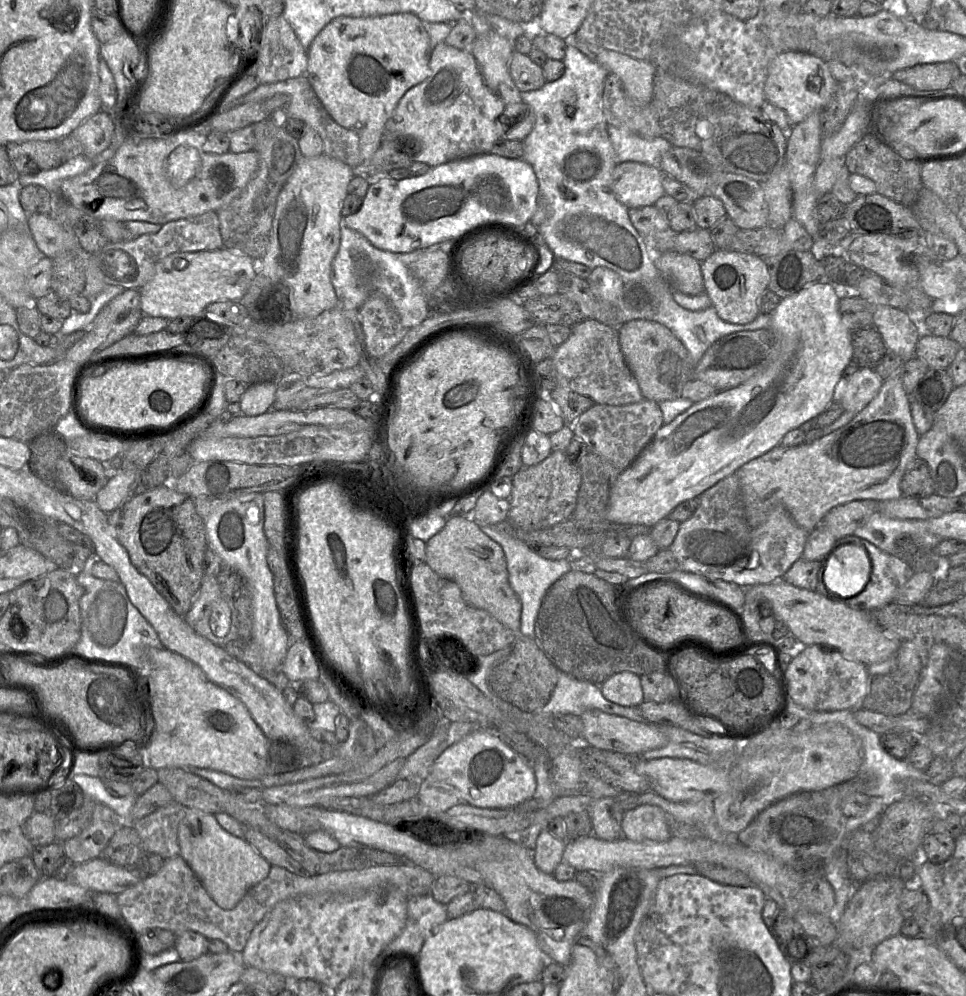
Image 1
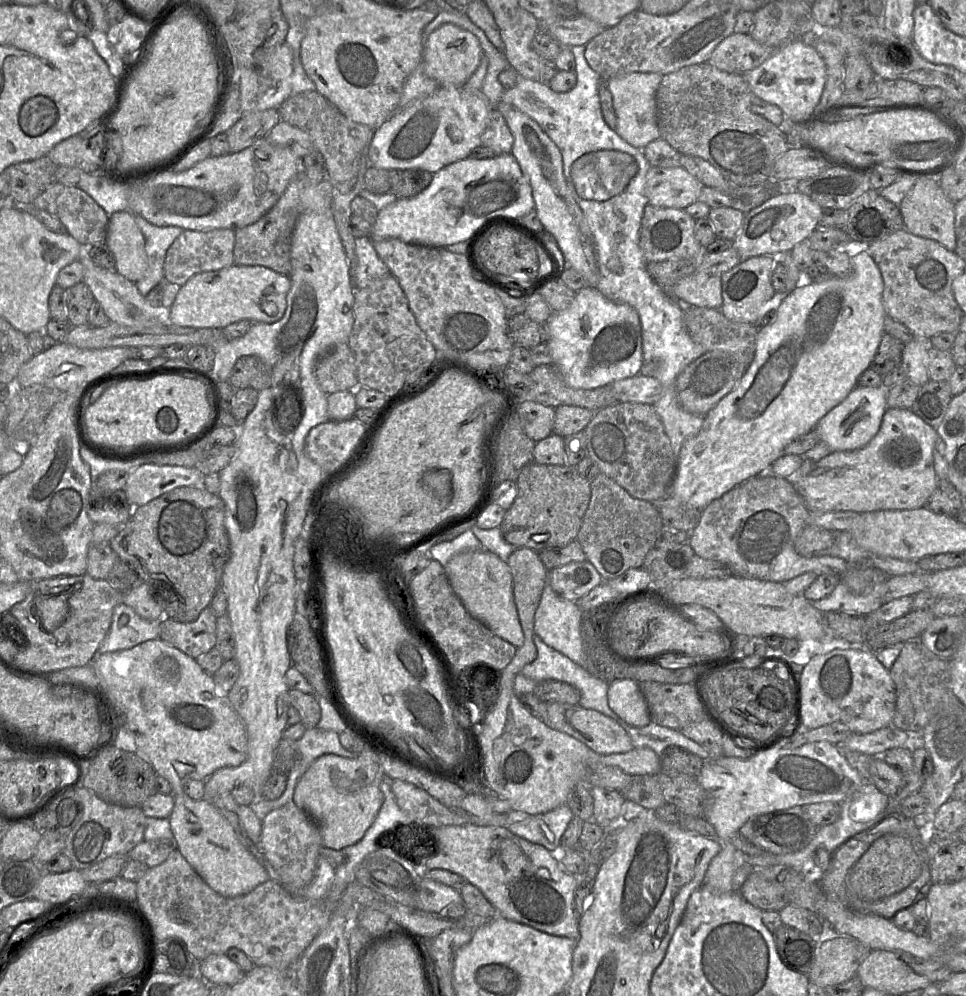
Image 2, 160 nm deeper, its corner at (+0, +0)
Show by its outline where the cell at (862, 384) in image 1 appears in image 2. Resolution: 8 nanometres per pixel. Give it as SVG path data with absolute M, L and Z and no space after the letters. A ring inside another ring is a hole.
M857 385L837 406L831 409L814 427L819 441L825 442L834 451L853 451L866 446L879 431L887 410L887 389Z

